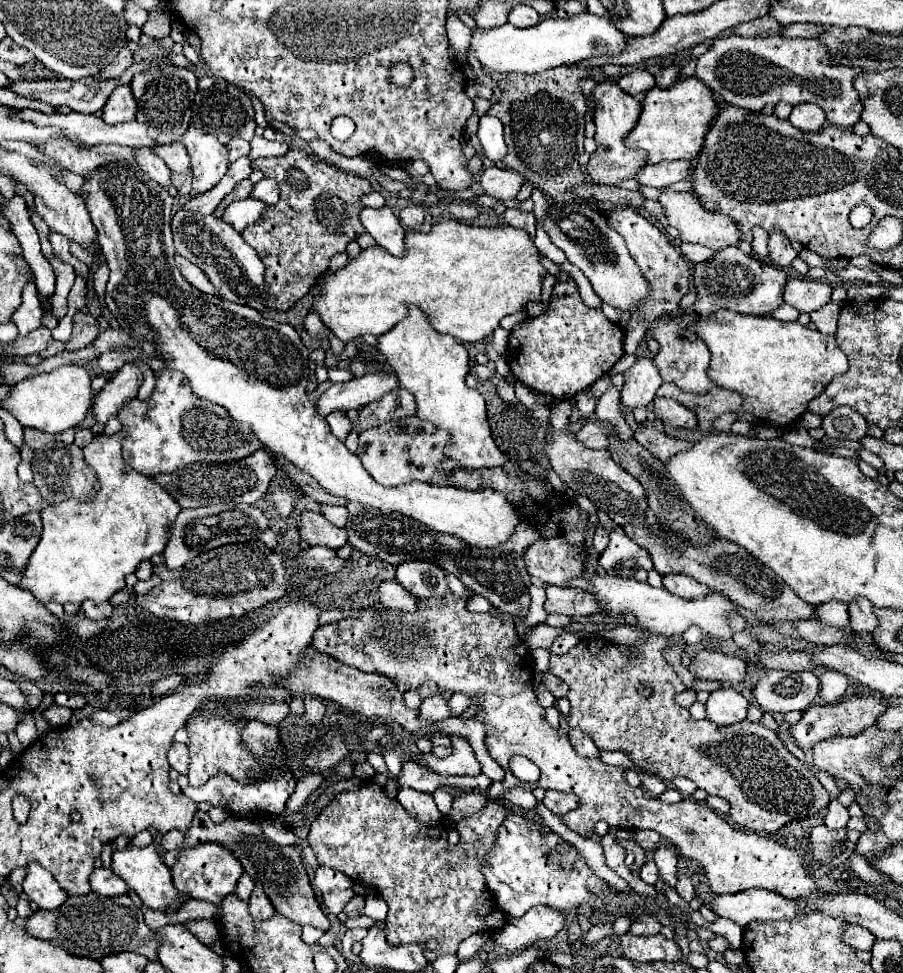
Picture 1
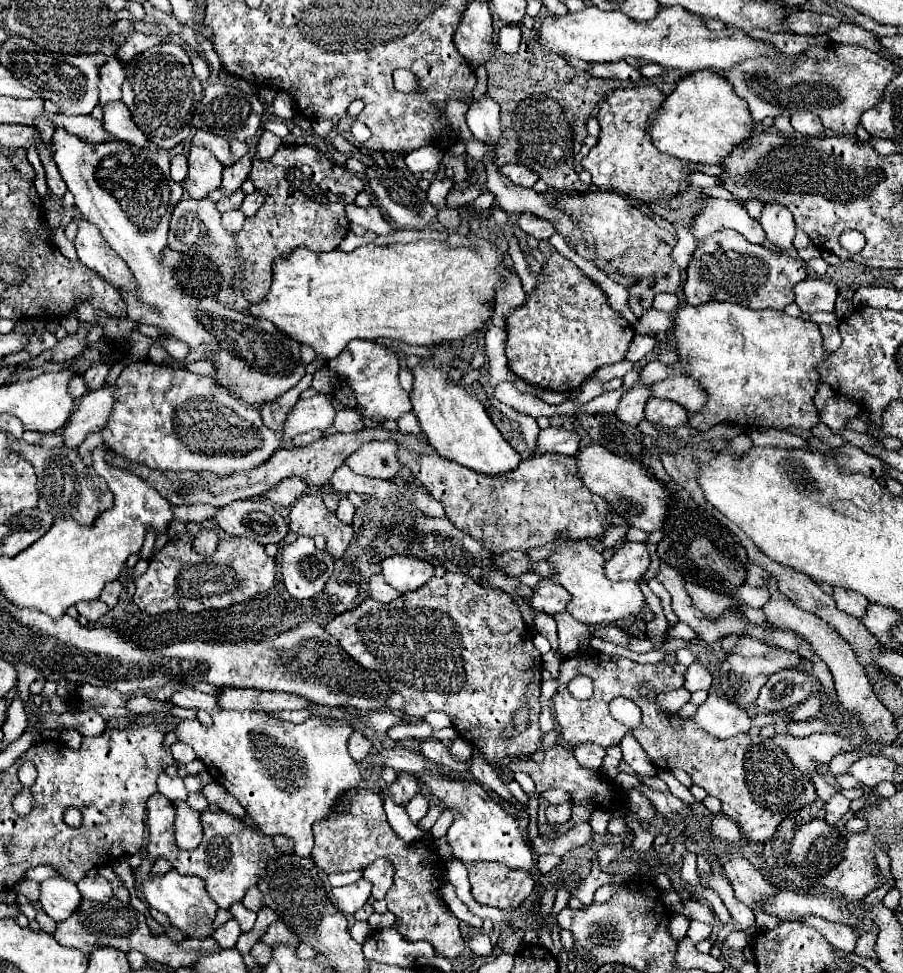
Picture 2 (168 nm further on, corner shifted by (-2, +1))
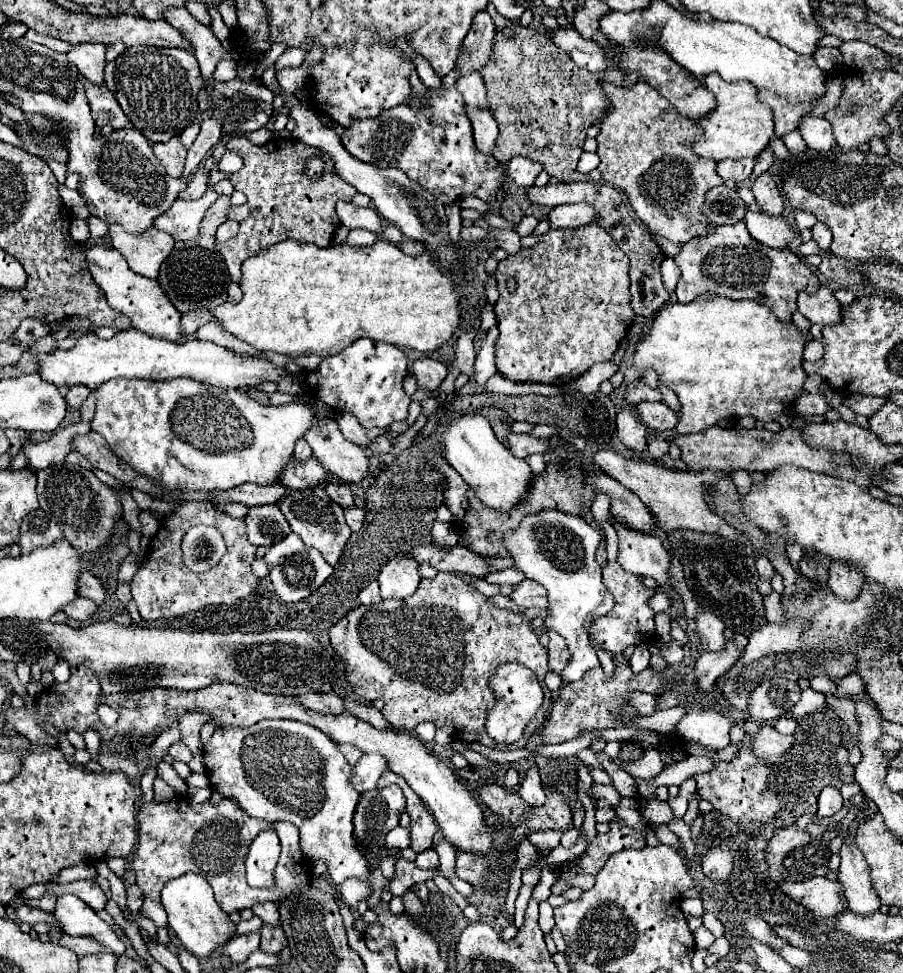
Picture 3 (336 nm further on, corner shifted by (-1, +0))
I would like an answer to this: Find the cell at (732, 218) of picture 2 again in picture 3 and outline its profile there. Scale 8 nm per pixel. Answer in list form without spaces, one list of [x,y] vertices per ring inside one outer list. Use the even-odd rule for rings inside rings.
[[[747,212],[745,224],[749,234],[771,248],[785,248],[795,238],[795,228],[785,216],[765,216],[763,212]]]

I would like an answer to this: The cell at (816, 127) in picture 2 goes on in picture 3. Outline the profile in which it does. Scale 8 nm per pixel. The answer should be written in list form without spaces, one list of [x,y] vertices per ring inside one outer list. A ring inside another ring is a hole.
[[[803,116],[799,130],[801,130],[801,136],[807,142],[807,146],[817,152],[825,152],[825,150],[831,150],[837,146],[837,140],[833,138],[831,124],[825,118]]]

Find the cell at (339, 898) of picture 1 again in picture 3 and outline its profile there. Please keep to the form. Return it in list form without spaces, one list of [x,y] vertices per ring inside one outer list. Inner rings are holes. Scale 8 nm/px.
[[[349,878],[345,880],[341,886],[339,886],[339,894],[341,894],[341,900],[349,906],[349,908],[355,908],[359,900],[367,898],[371,892],[371,888],[363,882],[363,880],[355,880],[355,878]]]

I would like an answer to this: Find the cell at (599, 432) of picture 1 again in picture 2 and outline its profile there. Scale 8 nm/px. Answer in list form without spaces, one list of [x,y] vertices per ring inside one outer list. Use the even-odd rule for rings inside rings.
[[[548,427],[538,433],[538,447],[542,453],[562,453],[562,455],[576,455],[580,449],[580,433],[566,431],[562,427]]]

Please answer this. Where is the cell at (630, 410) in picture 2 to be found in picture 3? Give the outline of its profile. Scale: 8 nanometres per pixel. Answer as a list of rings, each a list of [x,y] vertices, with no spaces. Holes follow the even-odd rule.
[[[623,408],[617,416],[617,436],[619,440],[629,448],[633,450],[635,454],[641,454],[647,450],[647,428],[635,418],[635,412],[633,408]]]

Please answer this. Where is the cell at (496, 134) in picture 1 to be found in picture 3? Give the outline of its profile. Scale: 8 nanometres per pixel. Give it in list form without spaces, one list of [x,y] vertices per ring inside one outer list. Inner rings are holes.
[[[469,72],[469,74],[459,76],[455,86],[457,86],[457,90],[461,92],[461,96],[463,96],[463,100],[465,100],[467,104],[487,108],[485,84],[483,84],[483,78],[481,78],[479,72]]]

